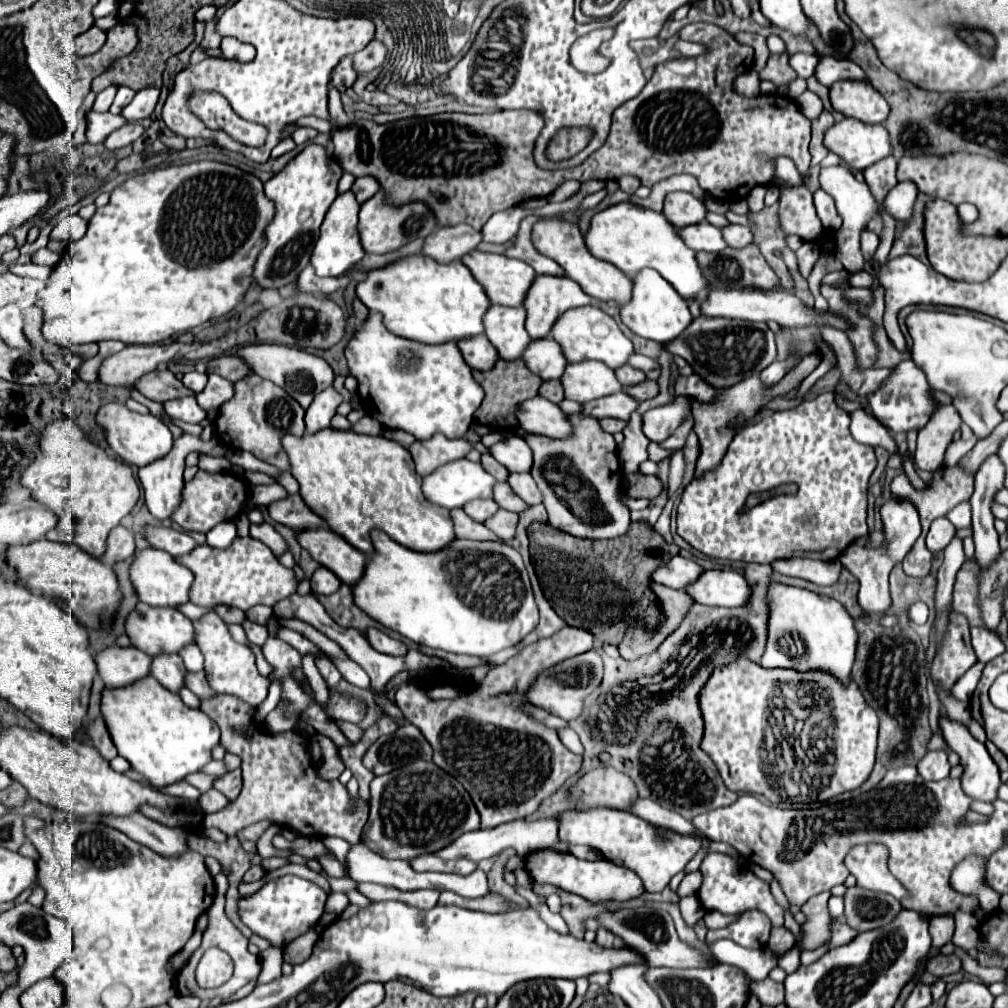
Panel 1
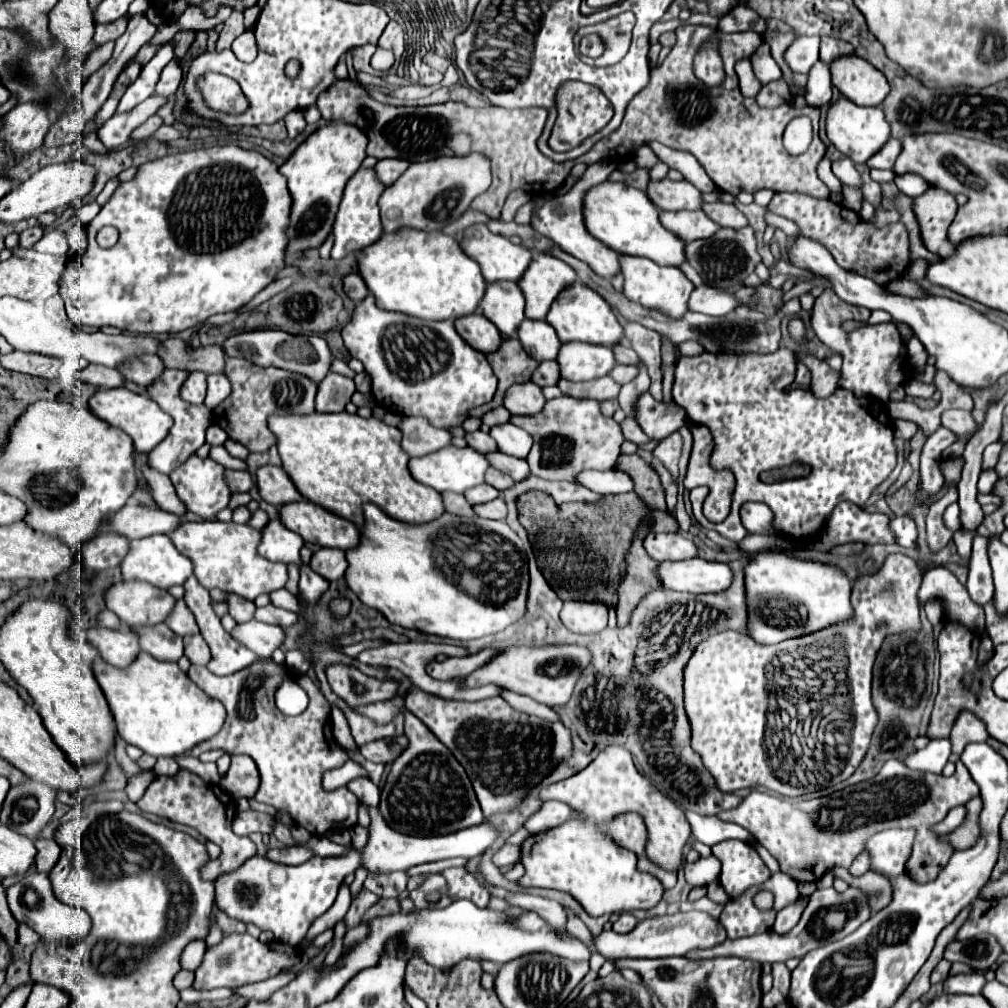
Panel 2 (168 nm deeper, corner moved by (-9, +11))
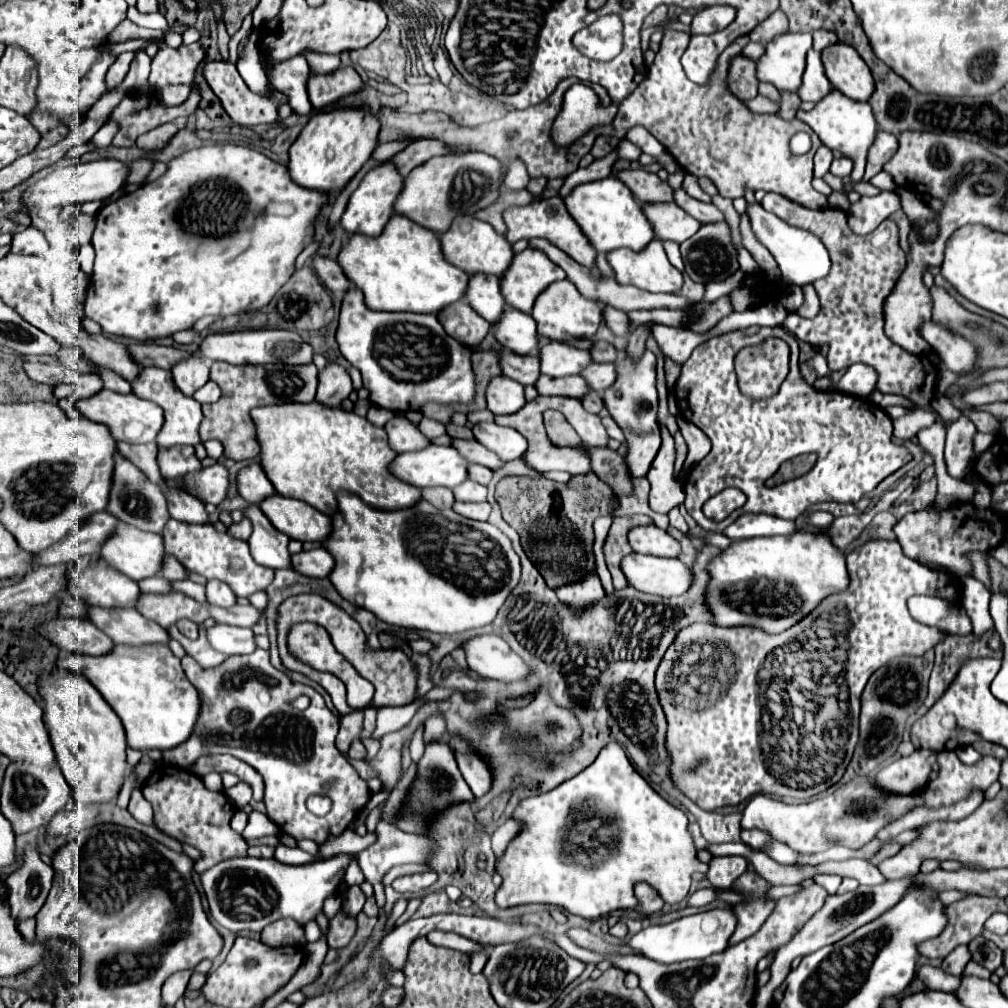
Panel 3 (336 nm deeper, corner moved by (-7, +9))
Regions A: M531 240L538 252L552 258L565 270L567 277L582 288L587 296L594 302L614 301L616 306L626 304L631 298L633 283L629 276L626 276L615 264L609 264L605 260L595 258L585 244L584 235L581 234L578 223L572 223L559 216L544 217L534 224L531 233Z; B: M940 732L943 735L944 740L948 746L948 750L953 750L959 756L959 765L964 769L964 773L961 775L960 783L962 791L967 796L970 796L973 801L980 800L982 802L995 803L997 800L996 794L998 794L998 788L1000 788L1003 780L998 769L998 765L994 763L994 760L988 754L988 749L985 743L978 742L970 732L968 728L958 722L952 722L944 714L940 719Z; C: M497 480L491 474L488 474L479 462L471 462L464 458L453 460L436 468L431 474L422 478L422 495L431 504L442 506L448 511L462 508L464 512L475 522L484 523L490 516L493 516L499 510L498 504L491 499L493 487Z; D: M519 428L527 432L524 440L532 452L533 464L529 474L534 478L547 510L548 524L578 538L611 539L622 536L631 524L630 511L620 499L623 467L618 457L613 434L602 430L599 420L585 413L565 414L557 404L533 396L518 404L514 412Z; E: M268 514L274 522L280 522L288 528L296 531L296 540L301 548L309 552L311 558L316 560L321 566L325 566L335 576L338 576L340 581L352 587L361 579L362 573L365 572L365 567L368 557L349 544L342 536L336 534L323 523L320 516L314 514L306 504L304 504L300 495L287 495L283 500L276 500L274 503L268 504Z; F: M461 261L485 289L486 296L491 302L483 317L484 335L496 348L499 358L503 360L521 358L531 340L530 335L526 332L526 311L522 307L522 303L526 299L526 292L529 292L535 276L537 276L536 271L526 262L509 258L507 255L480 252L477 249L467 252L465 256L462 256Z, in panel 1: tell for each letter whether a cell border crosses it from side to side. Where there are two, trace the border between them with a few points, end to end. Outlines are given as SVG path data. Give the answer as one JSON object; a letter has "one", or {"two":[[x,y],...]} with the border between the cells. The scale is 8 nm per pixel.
{"A":"one","B":"one","C":{"two":[[490,498],[470,499],[461,507]]},"D":{"two":[[567,414],[571,432],[566,437],[527,433]]},"E":{"two":[[324,524],[310,527],[296,531]]},"F":{"two":[[491,305],[501,304],[521,307]]}}

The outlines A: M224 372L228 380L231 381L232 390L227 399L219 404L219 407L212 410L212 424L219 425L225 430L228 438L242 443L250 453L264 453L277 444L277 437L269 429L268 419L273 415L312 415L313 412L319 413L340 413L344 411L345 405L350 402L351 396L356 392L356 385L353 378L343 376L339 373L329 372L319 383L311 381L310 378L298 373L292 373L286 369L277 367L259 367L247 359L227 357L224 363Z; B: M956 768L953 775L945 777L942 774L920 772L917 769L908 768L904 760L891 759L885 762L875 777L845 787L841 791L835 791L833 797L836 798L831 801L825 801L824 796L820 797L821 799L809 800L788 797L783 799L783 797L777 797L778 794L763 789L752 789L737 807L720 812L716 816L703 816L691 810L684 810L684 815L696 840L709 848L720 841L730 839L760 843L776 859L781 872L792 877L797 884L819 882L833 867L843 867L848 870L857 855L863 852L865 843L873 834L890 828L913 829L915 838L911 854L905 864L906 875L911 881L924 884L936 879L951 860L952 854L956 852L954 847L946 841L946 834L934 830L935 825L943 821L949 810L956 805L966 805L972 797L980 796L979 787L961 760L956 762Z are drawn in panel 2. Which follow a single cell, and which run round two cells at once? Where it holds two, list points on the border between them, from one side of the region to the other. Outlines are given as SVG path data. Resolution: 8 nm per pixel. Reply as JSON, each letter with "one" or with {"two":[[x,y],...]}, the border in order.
{"A":{"two":[[318,384],[315,393],[316,411]]},"B":{"two":[[715,816],[725,821],[740,824],[751,835],[753,842]]}}

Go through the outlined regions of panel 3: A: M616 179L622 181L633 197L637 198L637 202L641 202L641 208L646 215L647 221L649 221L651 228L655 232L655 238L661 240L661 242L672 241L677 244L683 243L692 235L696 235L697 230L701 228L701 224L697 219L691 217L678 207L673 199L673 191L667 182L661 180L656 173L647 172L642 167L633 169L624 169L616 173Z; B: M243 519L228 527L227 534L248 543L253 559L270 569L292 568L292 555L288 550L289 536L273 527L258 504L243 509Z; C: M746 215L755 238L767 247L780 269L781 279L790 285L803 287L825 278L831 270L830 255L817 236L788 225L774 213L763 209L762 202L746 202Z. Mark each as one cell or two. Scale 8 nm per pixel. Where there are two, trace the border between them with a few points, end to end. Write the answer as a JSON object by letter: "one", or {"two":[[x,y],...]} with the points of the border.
{"A":{"two":[[673,202],[643,202],[641,204]]},"B":{"two":[[243,518],[245,517],[251,526],[251,532],[246,541]]},"C":"one"}

